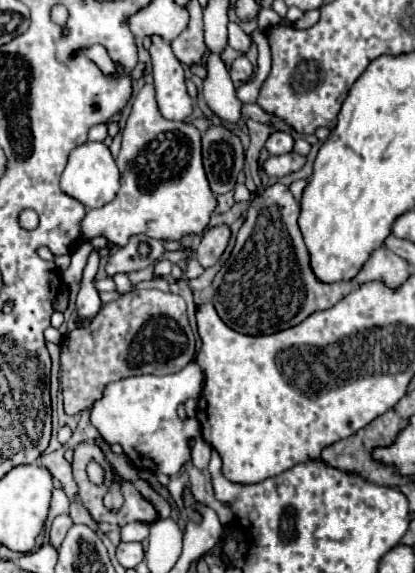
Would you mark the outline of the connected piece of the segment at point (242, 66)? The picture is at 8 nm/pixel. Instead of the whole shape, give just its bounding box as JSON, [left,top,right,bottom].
[231,55,253,85]

